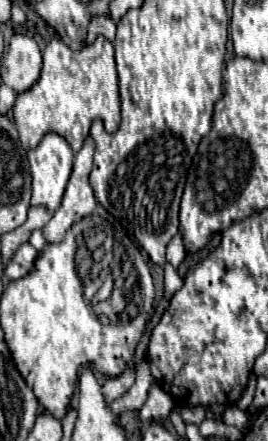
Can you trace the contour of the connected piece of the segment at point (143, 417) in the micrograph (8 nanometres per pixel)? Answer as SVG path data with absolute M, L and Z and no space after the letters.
M154 383L146 403L138 409L138 419L140 421L164 421L168 413L172 411L172 407L174 407L172 397L164 393L158 383Z

